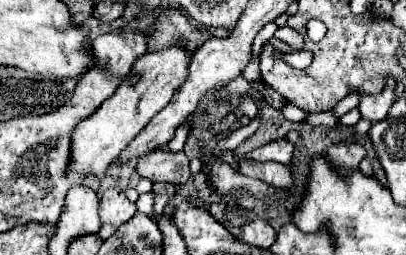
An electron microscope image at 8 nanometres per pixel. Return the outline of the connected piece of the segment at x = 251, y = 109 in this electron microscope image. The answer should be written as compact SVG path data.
M244 94L241 103L236 107L236 111L241 111L244 115L248 116L251 120L257 116L258 110L255 102L251 96Z

